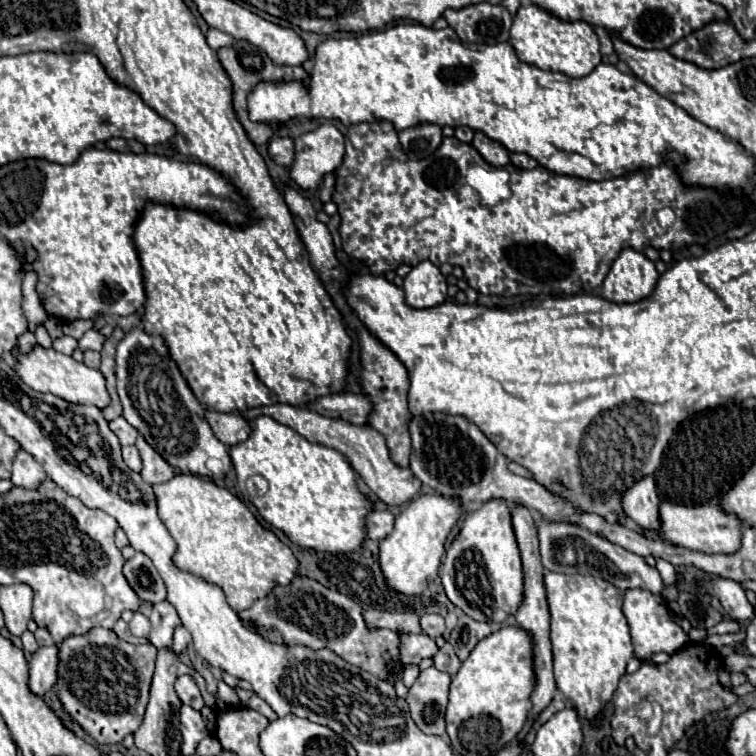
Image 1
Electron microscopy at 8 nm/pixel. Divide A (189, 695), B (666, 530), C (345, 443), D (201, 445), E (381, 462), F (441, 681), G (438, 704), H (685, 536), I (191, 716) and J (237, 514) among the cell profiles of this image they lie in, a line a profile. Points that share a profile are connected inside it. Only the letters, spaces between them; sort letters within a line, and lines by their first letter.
A
B H
C E
D
F G
I
J

